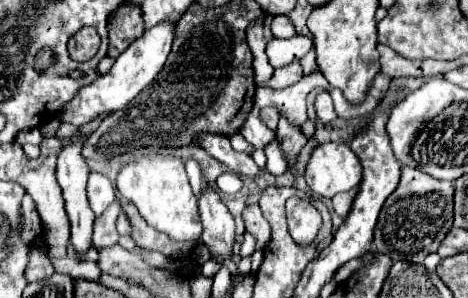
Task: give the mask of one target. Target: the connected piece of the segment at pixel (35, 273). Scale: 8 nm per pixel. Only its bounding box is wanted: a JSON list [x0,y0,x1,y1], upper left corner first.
[26,246,54,282]

